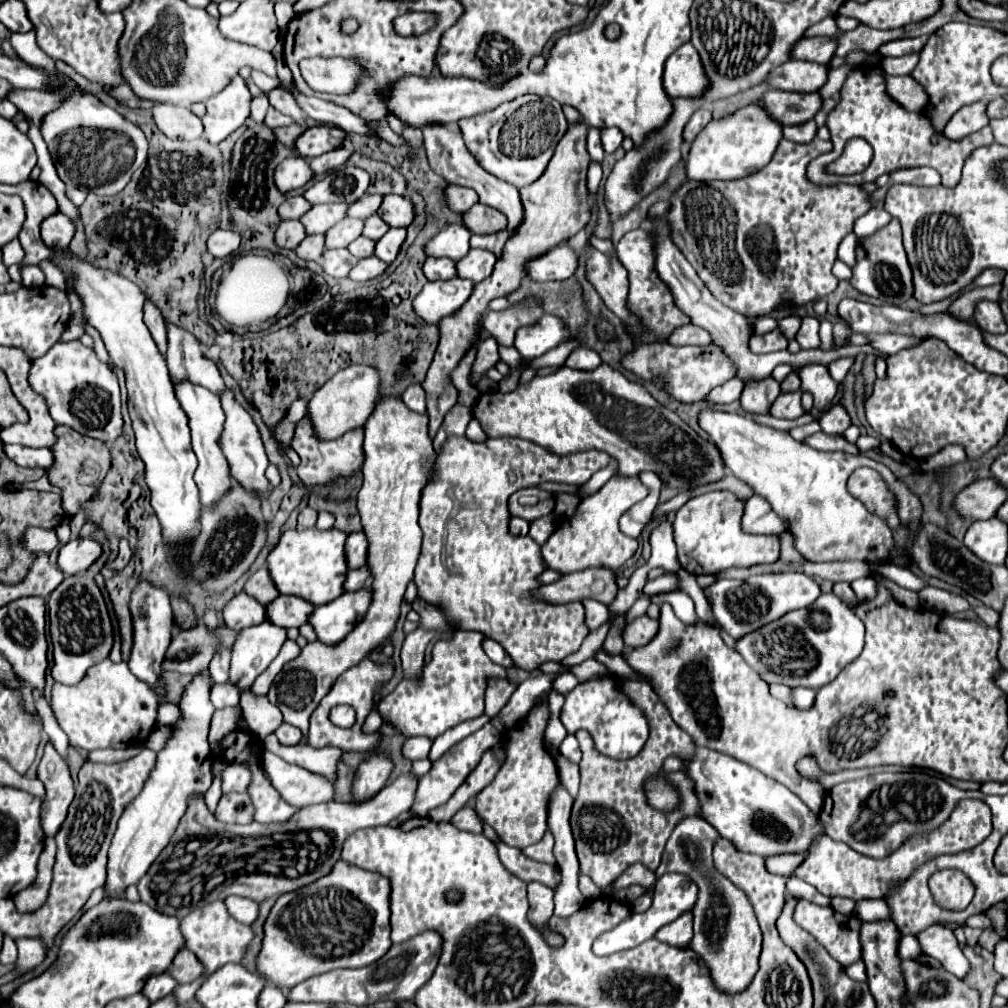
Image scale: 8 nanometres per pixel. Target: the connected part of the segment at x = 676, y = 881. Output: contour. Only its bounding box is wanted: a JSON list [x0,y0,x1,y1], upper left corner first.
[592,874,698,956]

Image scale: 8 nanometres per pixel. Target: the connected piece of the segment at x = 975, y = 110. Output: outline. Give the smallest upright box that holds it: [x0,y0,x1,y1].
[944,100,988,140]

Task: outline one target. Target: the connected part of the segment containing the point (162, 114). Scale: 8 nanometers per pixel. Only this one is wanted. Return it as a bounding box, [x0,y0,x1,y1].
[154,104,202,140]

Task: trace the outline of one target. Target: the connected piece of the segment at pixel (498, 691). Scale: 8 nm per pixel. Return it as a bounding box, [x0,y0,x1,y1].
[486,680,516,718]

